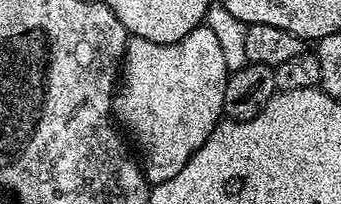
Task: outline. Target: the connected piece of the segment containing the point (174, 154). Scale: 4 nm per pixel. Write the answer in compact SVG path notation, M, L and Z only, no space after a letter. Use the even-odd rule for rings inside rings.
M204 25L191 29L187 37L174 43L156 43L136 37L126 42L125 57L119 72L119 86L111 104L111 115L127 135L129 130L128 138L135 147L137 142L139 162L145 172L145 180L150 185L171 181L171 177L175 177L175 173L179 173L179 169L183 169L183 165L191 161L199 145L203 145L203 141L207 141L218 123L222 122L230 74L219 40L215 38L215 33L211 33L211 29Z

